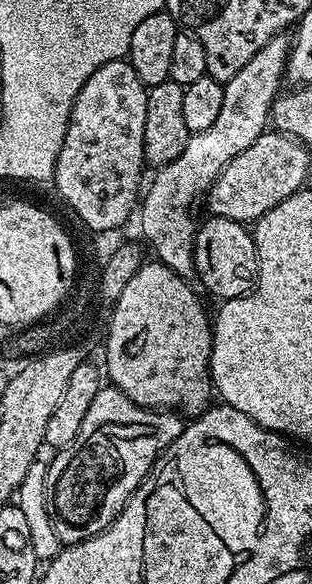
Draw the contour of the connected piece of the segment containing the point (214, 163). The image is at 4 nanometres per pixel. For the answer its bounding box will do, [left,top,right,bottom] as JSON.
[138,33,290,280]

